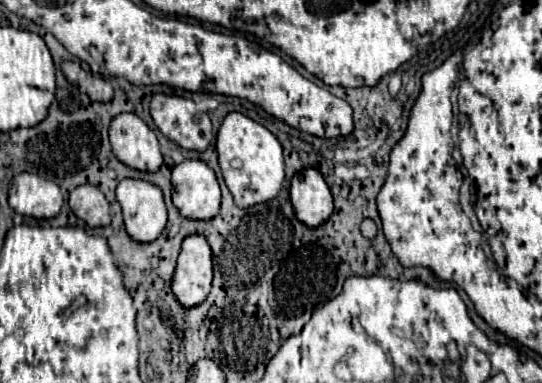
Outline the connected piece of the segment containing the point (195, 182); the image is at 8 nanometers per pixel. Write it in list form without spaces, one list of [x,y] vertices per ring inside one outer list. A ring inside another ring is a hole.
[[[183,160],[173,166],[173,204],[187,218],[209,220],[219,214],[221,190],[215,172],[203,160]]]

